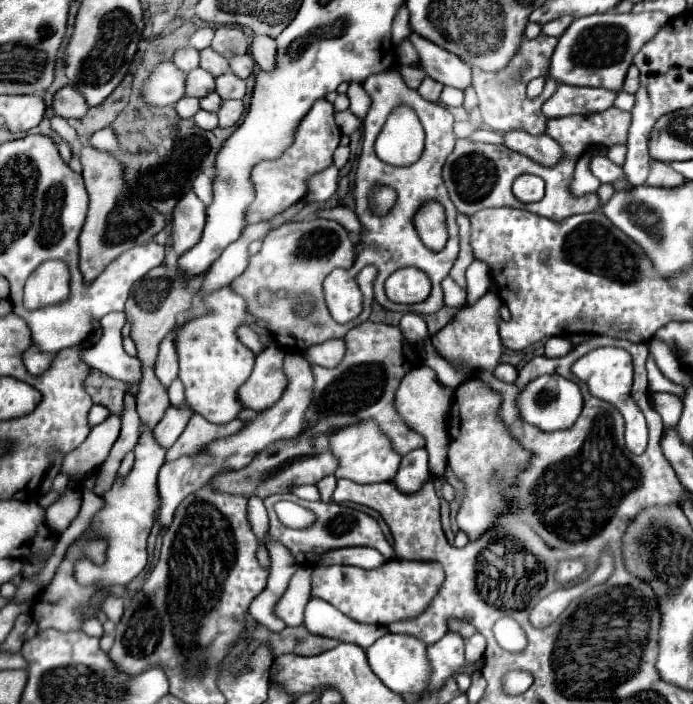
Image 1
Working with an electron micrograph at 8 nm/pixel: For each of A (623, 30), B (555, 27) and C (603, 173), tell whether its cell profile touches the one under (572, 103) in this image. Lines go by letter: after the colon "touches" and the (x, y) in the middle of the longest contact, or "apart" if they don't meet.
A: touches (588, 86)
B: apart
C: apart

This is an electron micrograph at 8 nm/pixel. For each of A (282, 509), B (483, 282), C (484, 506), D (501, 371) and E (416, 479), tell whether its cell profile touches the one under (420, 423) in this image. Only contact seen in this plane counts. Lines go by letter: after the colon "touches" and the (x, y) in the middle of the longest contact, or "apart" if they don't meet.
A: apart
B: apart
C: touches (449, 441)
D: apart
E: touches (428, 461)

